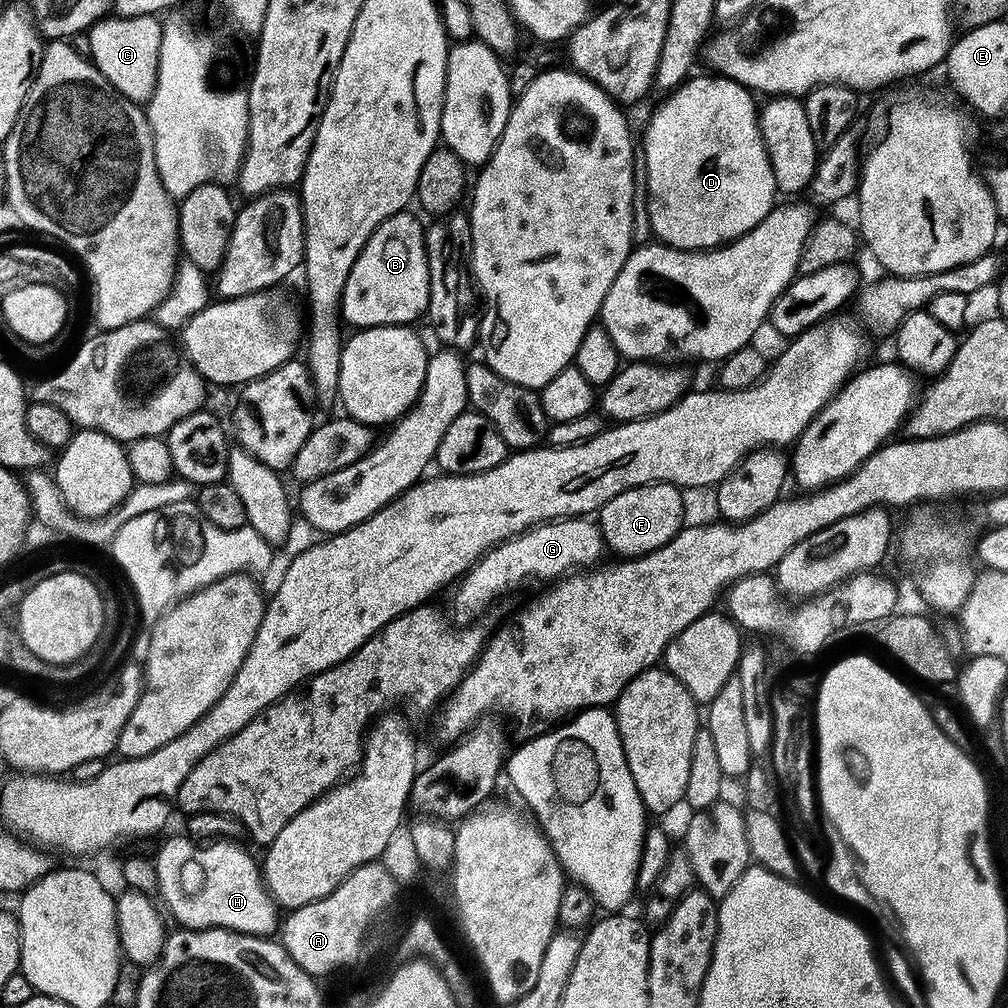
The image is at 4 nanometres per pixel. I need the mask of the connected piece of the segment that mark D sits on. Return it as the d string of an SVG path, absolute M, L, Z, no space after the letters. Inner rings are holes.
M707 74L708 76L696 76L684 81L673 88L663 97L664 101L652 112L648 120L648 129L644 132L644 172L648 175L648 221L652 227L651 235L661 244L668 244L671 248L681 248L687 252L702 252L709 248L718 248L732 243L739 236L746 235L751 228L758 226L770 214L778 200L778 189L775 176L772 173L771 158L764 147L763 135L760 133L760 121L758 119L758 104L755 104L753 93L743 88L736 80L729 76L719 74Z

